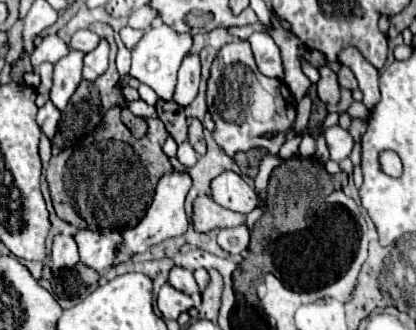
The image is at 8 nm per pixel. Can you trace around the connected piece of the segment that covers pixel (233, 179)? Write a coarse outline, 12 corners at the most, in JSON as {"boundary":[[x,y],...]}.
{"boundary":[[233,172],[211,182],[213,200],[233,212],[257,208],[257,192]]}

